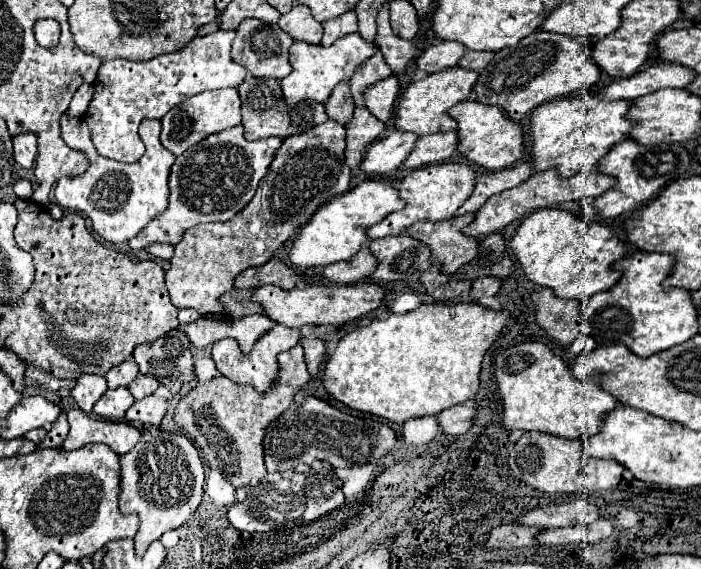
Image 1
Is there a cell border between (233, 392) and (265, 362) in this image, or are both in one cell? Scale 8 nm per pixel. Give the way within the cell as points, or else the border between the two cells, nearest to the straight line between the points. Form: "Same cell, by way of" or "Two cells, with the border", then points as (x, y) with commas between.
Two cells, with the border (222, 376), (227, 377), (228, 379), (235, 381), (236, 383), (252, 385), (252, 387), (254, 387), (256, 391), (263, 392)

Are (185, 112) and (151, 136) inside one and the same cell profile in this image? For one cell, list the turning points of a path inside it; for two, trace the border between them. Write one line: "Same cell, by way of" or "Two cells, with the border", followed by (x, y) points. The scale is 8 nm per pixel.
Two cells, with the border (160, 120), (161, 144), (166, 149), (168, 149), (170, 153), (173, 153), (173, 156), (176, 156)

